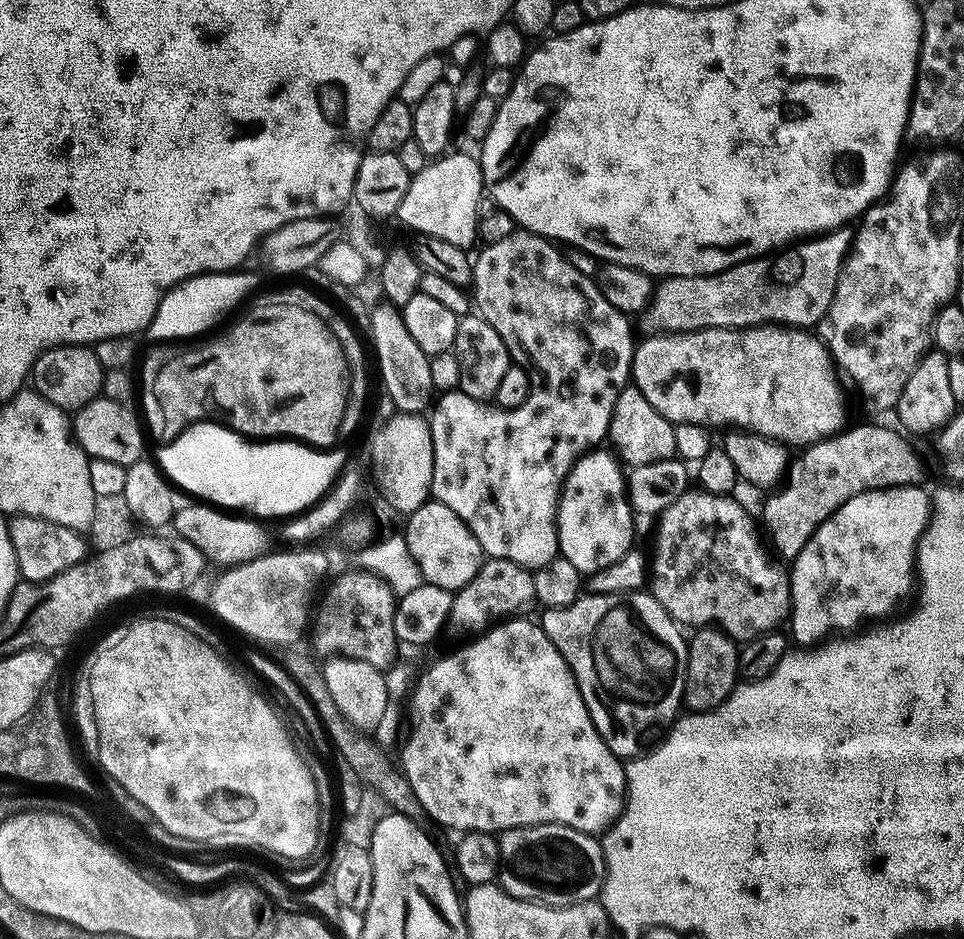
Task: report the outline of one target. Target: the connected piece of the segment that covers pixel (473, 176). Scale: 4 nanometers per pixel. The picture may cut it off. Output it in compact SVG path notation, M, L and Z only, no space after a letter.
M452 150L428 162L420 173L413 175L406 198L402 198L398 220L413 228L413 233L446 238L446 242L454 242L454 246L468 250L478 240L476 215L478 202L485 192L479 159L475 155L467 156L464 152Z

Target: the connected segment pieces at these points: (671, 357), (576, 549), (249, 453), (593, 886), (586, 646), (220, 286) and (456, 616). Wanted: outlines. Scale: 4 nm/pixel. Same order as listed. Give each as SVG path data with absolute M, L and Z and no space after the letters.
M761 326L652 334L649 340L635 345L630 380L635 388L646 394L646 402L673 426L732 424L728 426L739 426L785 446L807 446L834 436L845 427L846 421L840 413L844 398L836 376L838 369L819 335L787 326Z
M589 450L577 460L564 479L559 503L556 506L556 538L560 543L559 555L581 574L593 574L614 566L614 562L618 562L634 547L632 540L634 513L628 498L625 469L611 451L608 451L609 453L600 451Z
M215 422L190 424L161 448L164 449L158 455L158 463L177 489L185 488L209 505L243 510L256 518L292 518L303 513L317 500L324 499L325 492L345 467L340 446L317 450L291 438L253 442Z
M535 824L501 832L498 839L498 883L514 898L565 908L593 903L604 888L604 849L595 835L561 824Z
M648 590L622 592L619 594L584 594L579 599L576 599L573 604L562 606L561 608L544 608L541 613L541 616L538 616L540 629L550 638L550 642L554 642L554 646L558 646L558 654L562 654L562 658L566 658L566 662L578 682L578 690L582 694L582 702L586 702L586 710L590 710L590 718L594 722L598 734L602 734L606 746L610 746L613 754L621 758L635 758L641 755L642 749L645 747L645 745L643 746L644 739L655 728L667 729L682 712L684 679L686 678L686 666L688 665L688 640L686 636L680 633L683 632L681 625L673 620L670 613L658 603L656 597Z
M244 271L204 273L177 284L160 300L158 310L146 329L147 336L154 340L174 340L196 334L203 335L202 332L214 325L257 286L257 274Z
M488 558L478 570L478 574L470 578L468 585L453 595L450 620L453 625L456 623L464 628L480 630L493 622L500 622L523 613L520 611L535 600L535 578L529 569L509 560Z

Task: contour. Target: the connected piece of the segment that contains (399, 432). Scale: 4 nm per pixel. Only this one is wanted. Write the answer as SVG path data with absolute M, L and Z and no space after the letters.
M395 413L372 440L374 476L383 498L398 512L411 514L431 497L433 438L429 421L415 413Z

